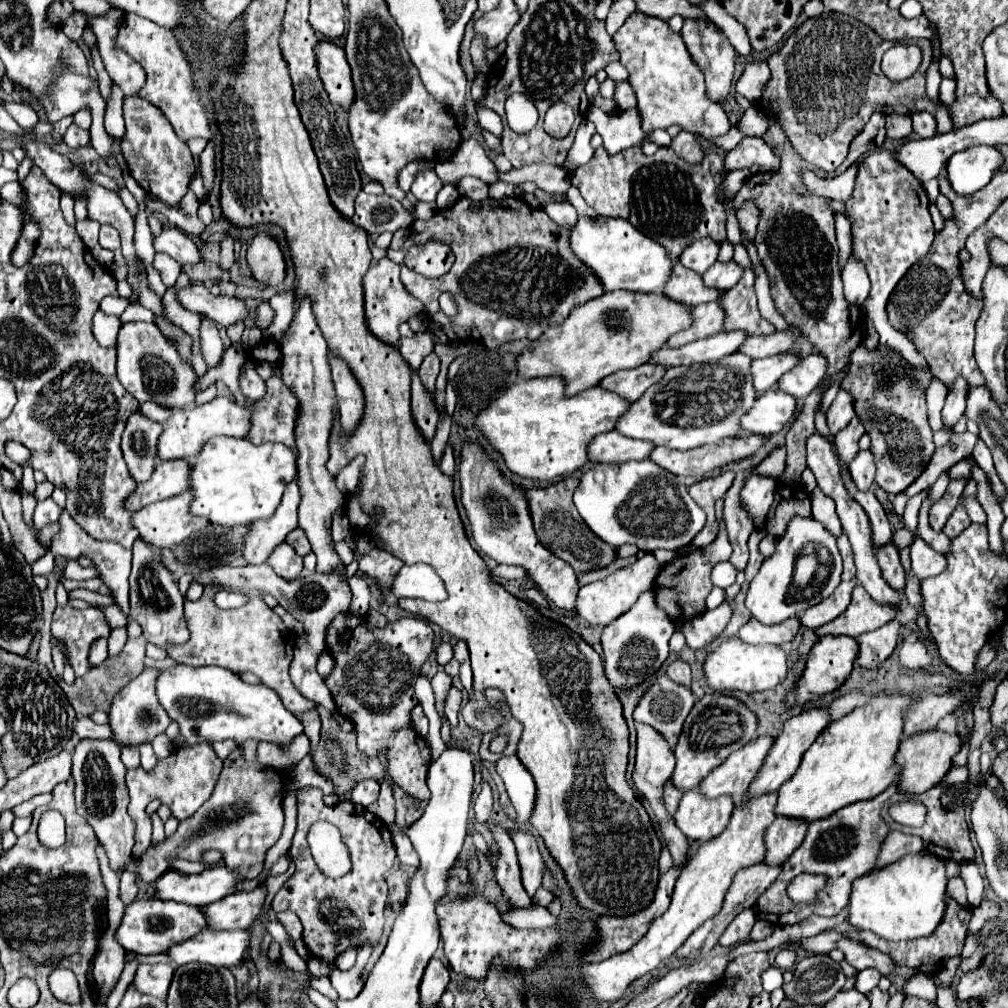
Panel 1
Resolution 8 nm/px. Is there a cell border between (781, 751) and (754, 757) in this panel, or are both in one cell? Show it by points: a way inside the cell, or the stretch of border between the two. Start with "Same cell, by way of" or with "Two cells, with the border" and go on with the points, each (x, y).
Two cells, with the border (744, 799), (748, 785), (752, 784), (754, 777), (756, 777), (762, 765), (764, 765), (764, 759), (772, 748), (773, 740)

